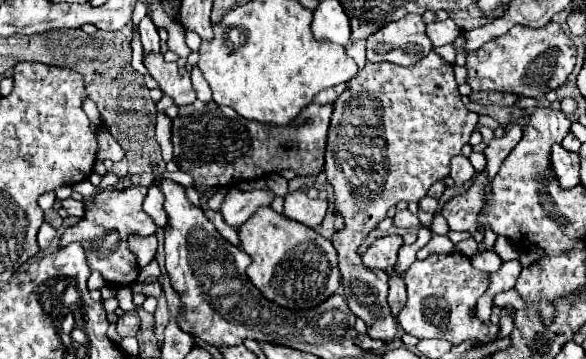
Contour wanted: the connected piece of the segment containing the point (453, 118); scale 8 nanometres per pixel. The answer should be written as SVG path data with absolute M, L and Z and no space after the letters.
M436 52L424 56L418 64L402 68L390 62L366 62L354 78L346 82L346 90L332 104L332 122L328 128L326 142L326 162L324 172L334 186L336 194L336 212L346 220L346 228L334 234L334 248L338 252L338 266L342 272L344 296L350 310L362 318L368 326L368 336L378 340L394 340L398 332L396 318L390 312L386 302L388 292L388 274L384 270L370 270L362 264L358 256L358 246L364 240L364 234L376 228L376 224L386 218L386 212L396 206L400 200L418 202L426 196L428 188L450 174L450 158L460 154L466 138L470 138L478 114L466 110L462 96L458 92L458 82L454 76L454 64L440 58Z

